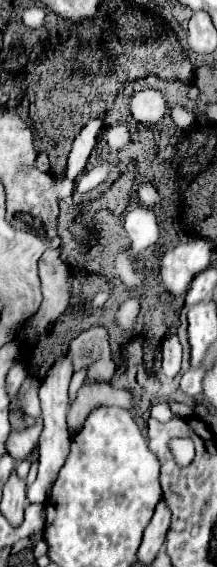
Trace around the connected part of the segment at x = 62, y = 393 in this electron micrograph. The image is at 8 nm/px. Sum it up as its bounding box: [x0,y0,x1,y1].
[27,355,73,503]

